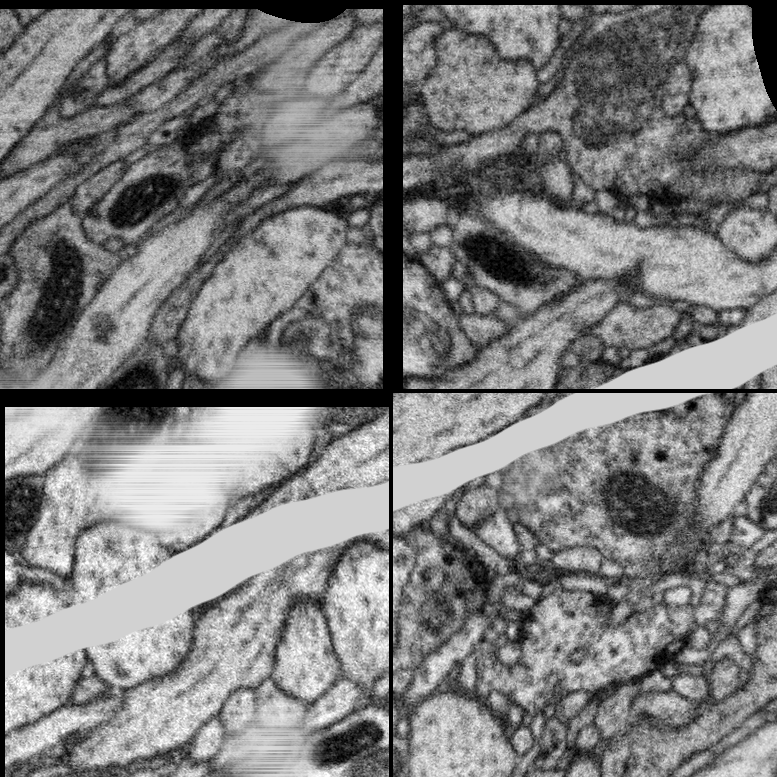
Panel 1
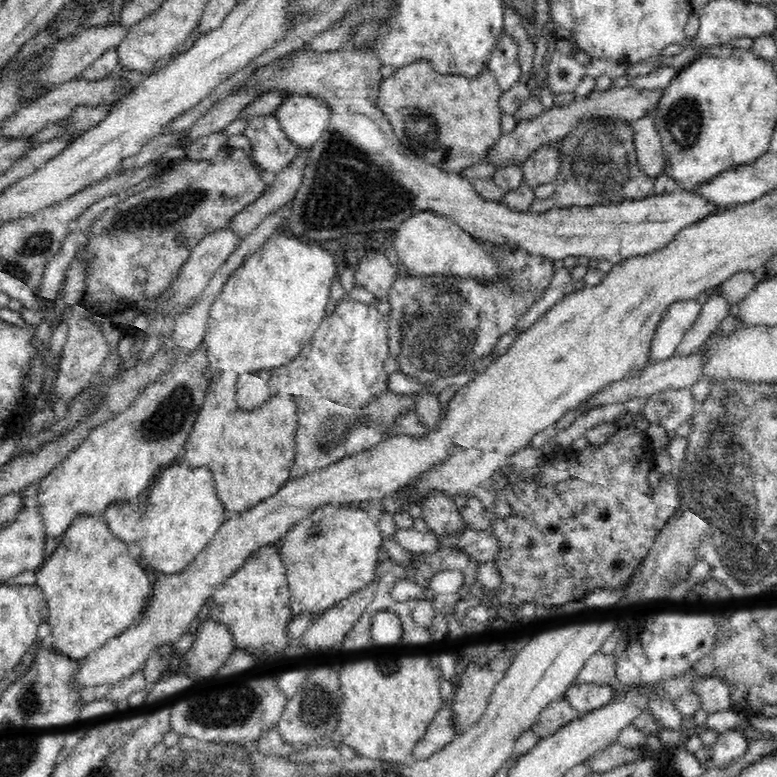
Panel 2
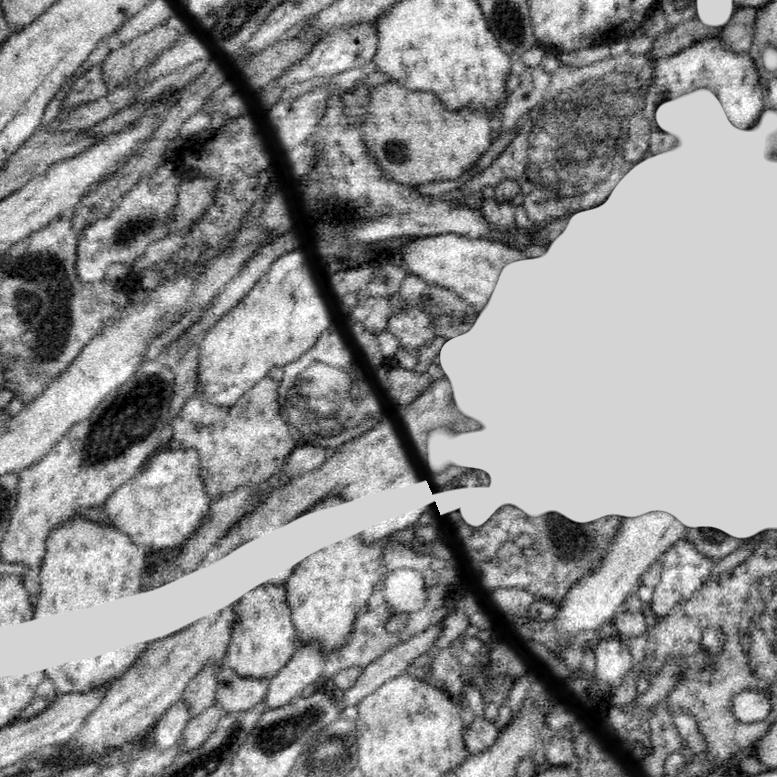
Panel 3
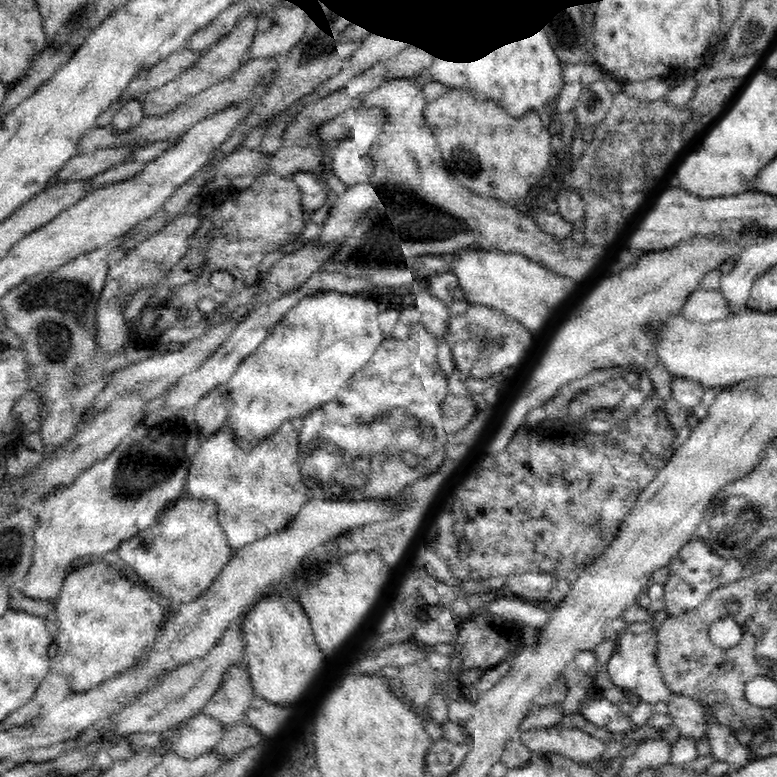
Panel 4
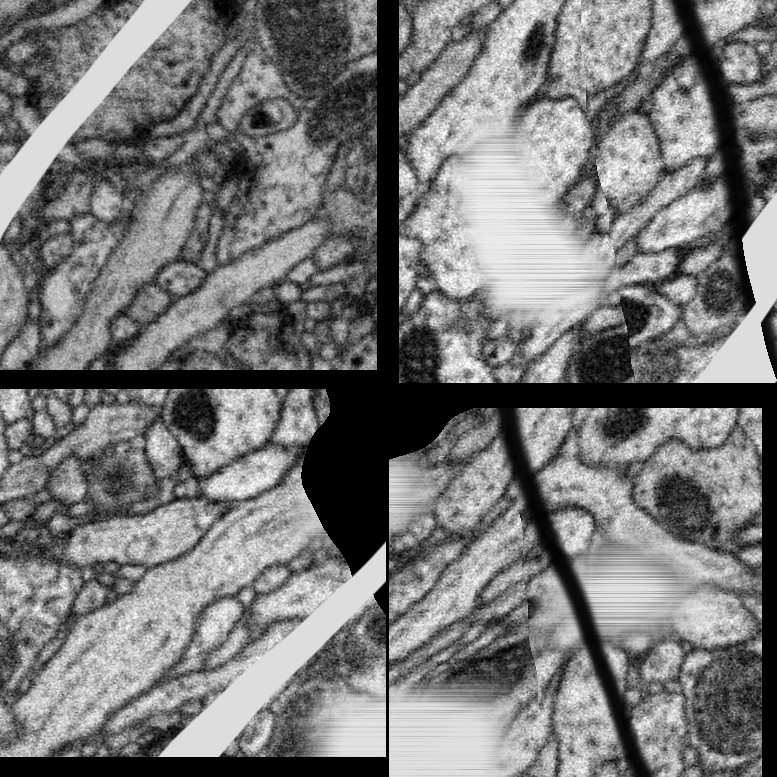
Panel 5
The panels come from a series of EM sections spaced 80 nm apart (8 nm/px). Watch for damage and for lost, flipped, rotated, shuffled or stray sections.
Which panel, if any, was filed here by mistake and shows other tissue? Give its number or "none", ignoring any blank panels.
none

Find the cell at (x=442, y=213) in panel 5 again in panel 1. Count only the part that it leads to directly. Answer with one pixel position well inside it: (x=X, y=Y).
(x=123, y=576)

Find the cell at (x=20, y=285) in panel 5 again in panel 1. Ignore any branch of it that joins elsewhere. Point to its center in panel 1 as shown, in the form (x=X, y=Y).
(x=456, y=749)

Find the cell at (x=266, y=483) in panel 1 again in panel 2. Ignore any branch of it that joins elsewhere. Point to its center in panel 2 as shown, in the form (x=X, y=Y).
(x=251, y=452)

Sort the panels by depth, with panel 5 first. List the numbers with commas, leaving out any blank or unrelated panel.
5, 2, 4, 3, 1

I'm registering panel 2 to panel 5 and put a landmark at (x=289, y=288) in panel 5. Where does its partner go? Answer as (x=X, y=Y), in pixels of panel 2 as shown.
(x=680, y=715)

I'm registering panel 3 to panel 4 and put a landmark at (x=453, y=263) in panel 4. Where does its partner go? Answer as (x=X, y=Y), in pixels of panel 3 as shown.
(x=385, y=247)

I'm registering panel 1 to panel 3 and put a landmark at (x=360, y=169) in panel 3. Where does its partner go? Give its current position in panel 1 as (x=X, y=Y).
(x=416, y=109)

